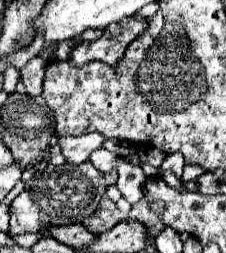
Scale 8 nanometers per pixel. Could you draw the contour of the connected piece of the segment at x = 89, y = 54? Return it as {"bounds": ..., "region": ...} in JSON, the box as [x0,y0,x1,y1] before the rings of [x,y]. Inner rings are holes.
{"bounds":[71,19,147,67],"region":[[[123,19],[123,23],[115,23],[113,27],[105,27],[103,35],[97,41],[79,43],[71,53],[71,61],[79,67],[89,61],[105,61],[115,67],[123,57],[127,45],[137,39],[137,35],[147,27],[145,19]],[[111,57],[111,59],[109,59]]]}

